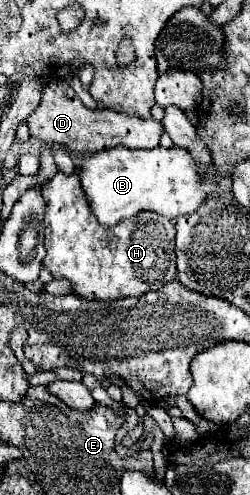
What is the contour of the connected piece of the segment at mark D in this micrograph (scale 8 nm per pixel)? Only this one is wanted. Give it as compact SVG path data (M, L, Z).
M50 81L42 93L40 105L28 115L26 125L30 135L42 143L64 145L72 151L80 153L96 153L102 149L110 149L116 145L124 145L128 149L156 147L160 141L162 125L154 119L142 121L138 117L130 117L124 113L114 113L110 109L88 109L82 105L74 89L68 81Z

